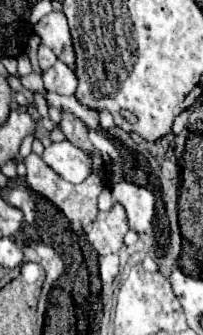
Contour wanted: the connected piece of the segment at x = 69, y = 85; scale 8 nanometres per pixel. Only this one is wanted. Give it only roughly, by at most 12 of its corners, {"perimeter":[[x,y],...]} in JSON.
{"perimeter":[[58,63],[42,75],[46,89],[74,95],[76,75]]}

